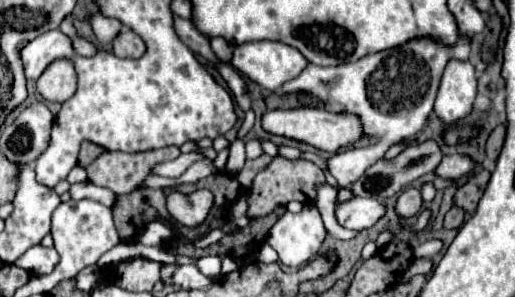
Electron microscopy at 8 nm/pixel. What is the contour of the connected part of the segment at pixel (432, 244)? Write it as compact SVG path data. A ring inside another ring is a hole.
M429 240L429 242L425 242L425 244L419 244L419 246L415 246L415 258L421 258L421 256L433 256L433 254L437 254L439 250L441 250L441 240Z

